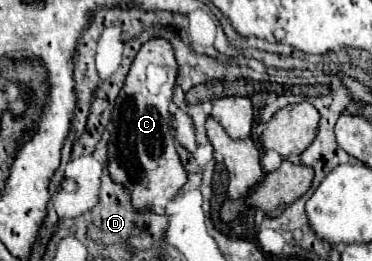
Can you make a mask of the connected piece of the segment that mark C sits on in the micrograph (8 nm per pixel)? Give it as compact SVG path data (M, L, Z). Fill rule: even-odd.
M151 39L151 41L149 41L149 43L145 43L145 45L143 45L143 47L141 47L141 49L139 49L139 53L137 53L137 57L135 57L135 61L133 61L133 65L131 65L131 69L129 69L129 75L127 75L127 79L125 79L125 85L123 85L123 87L121 87L121 91L119 91L119 95L117 95L117 99L115 99L115 109L113 109L113 125L115 125L115 131L113 131L113 133L111 133L111 141L109 141L109 143L107 143L107 169L109 169L109 177L111 177L111 179L113 179L113 181L115 181L115 183L119 183L119 185L123 185L123 187L125 187L125 189L129 189L129 193L131 193L131 205L133 205L133 209L135 209L135 211L137 211L137 213L157 213L157 215L163 215L163 213L165 213L165 207L167 207L167 203L169 203L169 201L171 201L171 199L173 199L173 197L175 197L175 195L177 195L177 191L179 191L179 189L181 189L181 187L183 187L183 185L185 185L185 181L187 181L187 173L185 173L185 169L183 169L183 165L181 165L181 161L179 161L179 155L177 155L177 149L175 149L175 141L173 141L173 129L171 129L171 119L169 119L169 117L171 117L171 115L169 115L169 103L171 103L171 95L173 95L173 85L175 85L175 77L177 77L177 61L175 61L175 57L173 57L173 49L171 49L171 45L169 45L169 43L167 43L167 41L165 41L165 39ZM149 67L157 67L157 71L159 71L159 77L157 77L157 79L151 79L151 75L149 75L149 71L151 71L151 69L149 69Z

